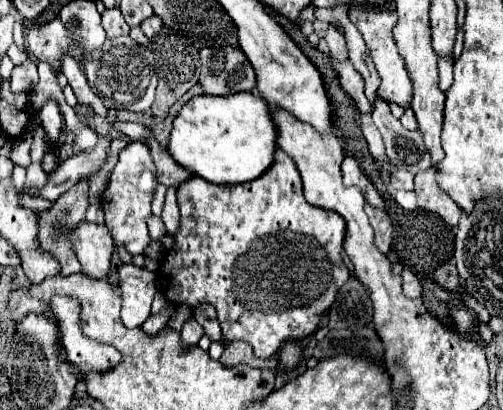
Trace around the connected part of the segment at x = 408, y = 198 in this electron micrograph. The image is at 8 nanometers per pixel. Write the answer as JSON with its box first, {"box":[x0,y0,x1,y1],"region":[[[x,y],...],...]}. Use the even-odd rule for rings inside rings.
{"box":[395,191,417,211],"region":[[[397,191],[395,193],[395,201],[403,209],[409,209],[409,211],[417,209],[417,195],[413,191]]]}

